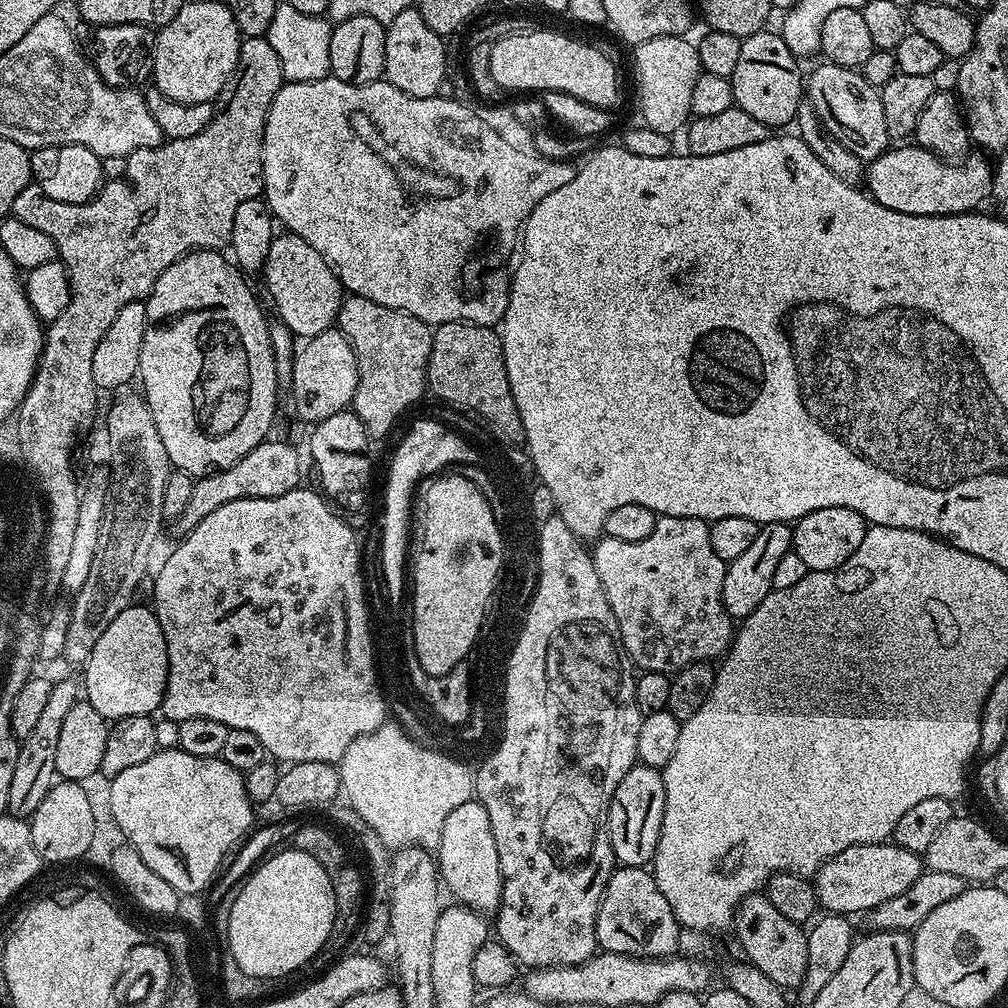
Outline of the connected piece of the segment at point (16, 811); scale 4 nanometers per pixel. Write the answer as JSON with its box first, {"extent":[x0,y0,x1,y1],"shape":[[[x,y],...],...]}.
{"extent":[7,680,81,818],"shape":[[[72,680],[55,681],[50,692],[49,701],[41,713],[40,721],[34,726],[33,733],[23,737],[18,754],[18,762],[14,766],[14,779],[10,782],[10,802],[7,815],[21,818],[31,817],[34,810],[38,810],[38,802],[46,798],[46,794],[57,783],[56,761],[58,751],[58,737],[62,730],[62,723],[72,706],[79,703],[81,695],[79,683]]]}

